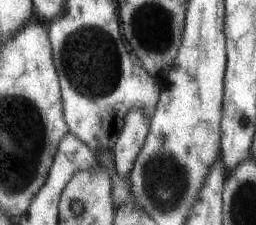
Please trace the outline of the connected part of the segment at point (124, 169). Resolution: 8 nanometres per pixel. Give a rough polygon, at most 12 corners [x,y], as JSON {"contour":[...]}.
{"contour":[[124,115],[113,148],[117,175],[127,179],[145,141],[150,119]]}

